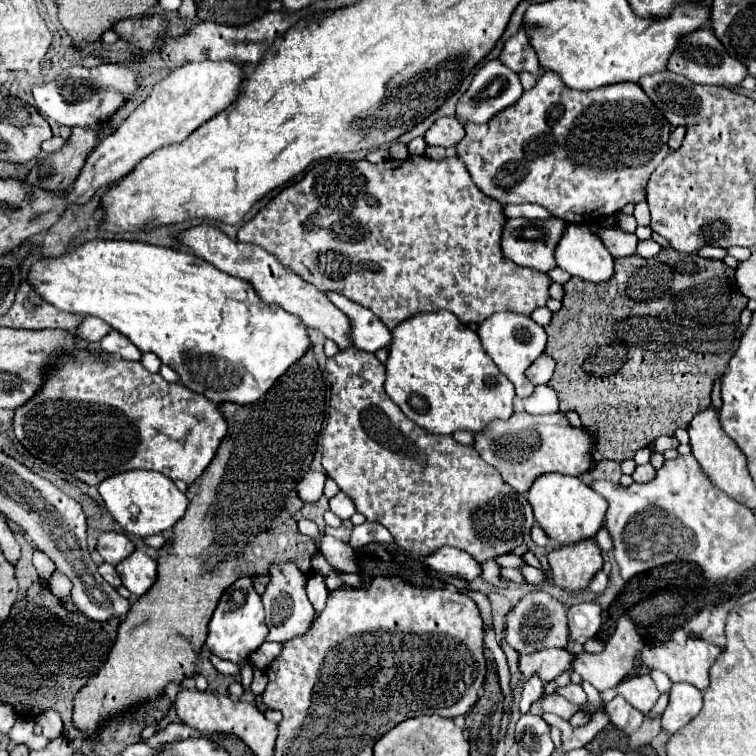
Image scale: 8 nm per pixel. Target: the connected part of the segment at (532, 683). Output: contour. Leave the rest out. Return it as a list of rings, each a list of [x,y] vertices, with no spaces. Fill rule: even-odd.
[[[530,678],[526,680],[524,684],[524,690],[522,690],[522,698],[520,698],[520,712],[528,712],[530,704],[534,702],[534,698],[540,698],[544,694],[544,688],[546,684],[540,680],[540,678]]]

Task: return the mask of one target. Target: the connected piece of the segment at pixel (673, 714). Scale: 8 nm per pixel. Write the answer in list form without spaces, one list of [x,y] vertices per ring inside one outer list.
[[[672,684],[668,706],[662,714],[660,728],[666,734],[674,734],[684,728],[702,708],[702,692],[692,684]]]

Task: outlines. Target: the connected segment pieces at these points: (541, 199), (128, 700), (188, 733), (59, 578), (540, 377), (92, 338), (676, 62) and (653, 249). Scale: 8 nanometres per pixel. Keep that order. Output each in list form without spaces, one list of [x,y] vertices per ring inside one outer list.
[[[542,74],[534,88],[526,90],[516,104],[512,104],[510,108],[496,114],[490,122],[486,122],[486,124],[472,124],[470,122],[470,124],[464,124],[464,128],[466,128],[466,136],[458,142],[456,154],[464,160],[468,172],[472,174],[472,180],[476,182],[476,186],[484,194],[500,200],[502,204],[524,204],[524,202],[540,204],[552,216],[566,218],[568,222],[582,222],[582,224],[592,224],[596,220],[612,216],[612,214],[620,212],[628,202],[636,204],[636,202],[644,200],[646,198],[646,182],[648,182],[650,174],[658,168],[658,164],[666,158],[666,154],[668,154],[668,136],[670,136],[668,120],[654,106],[654,102],[644,94],[640,84],[618,82],[616,86],[600,86],[600,90],[582,90],[580,92],[580,90],[568,90],[568,86],[564,86],[564,82],[560,82],[560,78],[556,78],[556,74]]]
[[[308,350],[308,354],[306,354],[304,358],[300,358],[300,360],[284,374],[284,378],[280,378],[280,382],[274,384],[272,390],[268,390],[268,394],[264,394],[264,398],[260,398],[258,402],[246,404],[246,406],[228,404],[228,402],[222,404],[222,414],[224,414],[224,418],[228,420],[228,426],[230,426],[228,430],[230,430],[230,434],[226,434],[226,438],[222,440],[222,444],[220,444],[220,448],[218,448],[214,460],[212,460],[210,466],[204,470],[204,474],[198,478],[198,482],[196,482],[198,488],[194,490],[194,484],[188,486],[188,490],[186,490],[186,496],[188,496],[186,514],[176,522],[172,540],[170,540],[168,544],[164,544],[164,546],[158,550],[158,560],[156,560],[156,562],[158,562],[158,578],[156,578],[152,590],[148,590],[148,594],[140,596],[140,598],[132,604],[128,616],[122,620],[122,624],[120,624],[120,628],[118,628],[118,638],[116,638],[114,648],[110,650],[110,656],[108,656],[106,664],[104,664],[104,666],[100,668],[100,672],[98,672],[94,678],[90,678],[88,684],[76,694],[76,698],[74,698],[74,716],[72,716],[72,722],[74,722],[74,726],[76,726],[78,730],[86,732],[90,738],[96,738],[98,732],[100,732],[100,726],[104,726],[104,722],[106,722],[108,718],[112,718],[112,716],[116,716],[116,714],[124,714],[124,712],[132,710],[132,706],[138,706],[138,704],[144,704],[144,702],[150,702],[150,700],[160,698],[160,694],[164,694],[166,684],[170,684],[170,682],[180,684],[182,680],[192,678],[194,674],[198,674],[196,662],[198,662],[200,650],[202,650],[202,646],[204,646],[204,642],[206,642],[206,632],[208,632],[206,626],[208,626],[208,622],[210,622],[210,618],[212,618],[212,614],[214,614],[214,610],[216,610],[216,604],[218,604],[222,592],[224,592],[230,584],[234,584],[236,578],[240,578],[240,576],[258,576],[258,574],[260,574],[260,576],[268,576],[268,574],[270,574],[270,566],[272,566],[272,564],[280,564],[280,562],[294,562],[294,564],[298,566],[298,570],[302,570],[302,574],[306,574],[306,576],[312,574],[312,564],[310,564],[310,560],[312,560],[312,556],[314,556],[318,550],[316,550],[316,546],[314,546],[314,542],[312,542],[310,538],[306,538],[306,536],[302,536],[302,534],[298,532],[294,514],[304,506],[304,500],[298,496],[296,484],[298,484],[298,482],[302,480],[302,476],[310,470],[310,464],[312,464],[312,460],[314,460],[316,442],[318,442],[318,436],[320,436],[320,430],[322,430],[322,422],[324,422],[324,400],[326,400],[326,390],[324,390],[324,388],[326,388],[326,384],[324,384],[324,380],[322,380],[322,372],[320,372],[320,368],[318,368],[318,362],[316,362],[316,358],[314,358],[314,352]]]
[[[182,722],[178,724],[168,724],[164,730],[158,730],[148,742],[148,746],[154,746],[154,748],[160,748],[162,744],[166,742],[176,742],[176,740],[186,740],[186,738],[196,738],[196,736],[202,736],[200,730],[194,730]]]
[[[54,572],[52,574],[52,578],[48,580],[48,584],[50,584],[50,590],[52,590],[52,594],[54,596],[58,596],[60,600],[66,600],[68,596],[70,596],[70,588],[72,588],[72,582],[62,574],[62,572]]]
[[[544,352],[544,354],[540,354],[540,358],[536,358],[536,362],[528,368],[528,380],[530,380],[532,384],[546,384],[546,382],[552,378],[554,368],[556,368],[554,358]]]
[[[84,318],[82,326],[78,326],[78,330],[74,332],[78,338],[90,342],[92,346],[96,346],[112,328],[106,326],[104,322],[100,322],[100,318]]]
[[[712,28],[696,30],[688,38],[684,38],[680,42],[678,50],[670,56],[668,70],[676,72],[676,74],[682,74],[696,84],[720,84],[720,86],[728,86],[728,88],[740,86],[740,82],[748,76],[748,68],[744,68],[744,64],[740,60],[732,58],[724,50],[722,42],[718,42],[716,34],[712,34]]]
[[[648,239],[639,241],[636,248],[636,254],[642,258],[652,258],[652,256],[656,256],[660,250],[662,250],[662,248],[660,248],[654,240]]]

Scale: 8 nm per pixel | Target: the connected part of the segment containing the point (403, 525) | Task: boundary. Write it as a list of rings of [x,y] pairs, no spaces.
[[[348,348],[348,350],[340,350],[336,356],[328,358],[326,362],[326,370],[328,370],[328,380],[330,380],[330,418],[328,418],[328,426],[326,426],[326,432],[324,432],[324,454],[322,454],[322,466],[326,470],[326,474],[330,478],[336,480],[336,484],[340,486],[342,492],[346,492],[354,504],[356,504],[356,510],[360,514],[364,514],[368,520],[372,522],[378,522],[382,526],[388,528],[388,532],[394,536],[394,542],[400,546],[400,548],[406,548],[410,552],[416,552],[420,556],[424,554],[430,554],[432,550],[440,548],[440,546],[454,546],[458,550],[464,550],[468,554],[472,554],[472,558],[476,558],[480,564],[484,564],[488,558],[494,558],[498,554],[506,554],[508,550],[512,550],[514,546],[520,546],[524,540],[522,536],[530,532],[532,524],[534,524],[534,516],[532,516],[532,508],[530,508],[530,502],[526,500],[524,494],[518,494],[516,490],[512,490],[512,486],[508,486],[500,472],[486,464],[478,452],[472,448],[472,446],[464,446],[464,444],[458,444],[452,436],[436,436],[436,434],[428,434],[426,430],[420,430],[420,426],[416,426],[410,418],[404,416],[404,412],[388,398],[388,394],[382,390],[384,386],[384,380],[386,380],[386,366],[372,354],[372,352],[366,352],[366,350],[356,350],[356,348]]]

